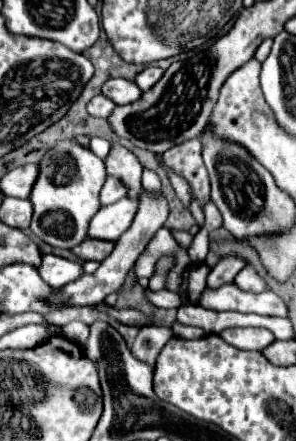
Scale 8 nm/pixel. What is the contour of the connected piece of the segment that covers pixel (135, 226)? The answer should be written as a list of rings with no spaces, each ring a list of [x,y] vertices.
[[[142,193],[140,195],[140,207],[138,207],[138,213],[130,225],[130,231],[126,231],[126,235],[122,235],[118,241],[116,241],[116,247],[114,251],[100,263],[98,271],[92,273],[92,275],[82,275],[76,283],[68,283],[66,287],[60,289],[60,295],[58,295],[58,301],[66,301],[70,303],[70,307],[82,307],[82,305],[98,305],[104,301],[106,295],[114,293],[114,291],[120,291],[120,287],[124,285],[124,279],[128,275],[128,271],[134,267],[138,255],[146,249],[148,241],[152,239],[152,235],[164,225],[166,217],[168,217],[168,203],[162,195],[148,195],[148,193]]]

